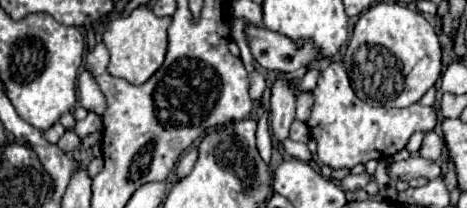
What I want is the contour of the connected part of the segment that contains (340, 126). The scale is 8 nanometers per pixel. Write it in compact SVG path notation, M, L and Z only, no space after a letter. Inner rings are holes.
M331 62L319 76L317 86L315 86L315 104L311 110L309 120L305 122L309 128L309 136L317 142L317 160L321 164L329 164L333 170L341 168L353 168L355 164L365 164L371 158L389 158L395 152L403 150L409 136L417 130L429 132L437 126L437 112L431 106L421 106L413 104L407 108L375 108L359 100L351 88L351 82L347 78L345 68L339 62Z

